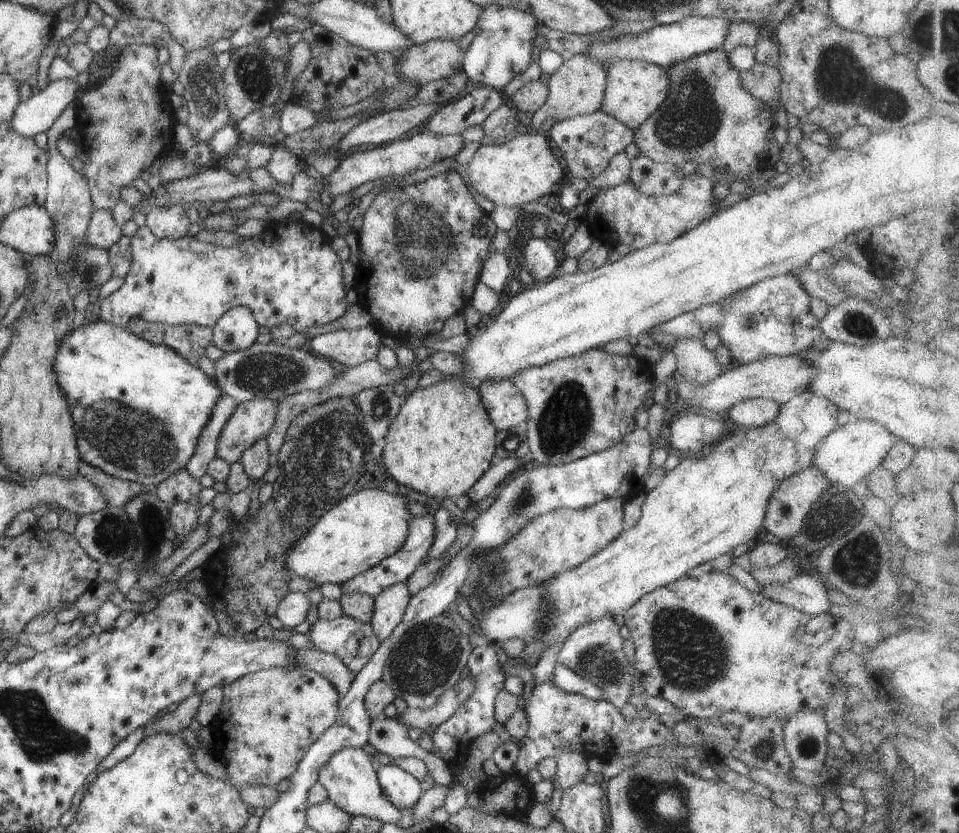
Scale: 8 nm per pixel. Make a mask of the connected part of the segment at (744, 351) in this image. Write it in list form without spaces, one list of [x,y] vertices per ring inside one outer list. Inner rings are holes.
[[[795,272],[787,273],[757,281],[745,289],[733,292],[728,298],[684,312],[645,333],[649,336],[650,333],[661,332],[673,335],[675,338],[697,338],[697,340],[701,340],[709,330],[715,331],[715,334],[719,336],[720,344],[723,344],[729,350],[733,365],[747,364],[771,355],[801,354],[812,346],[821,337],[821,334],[815,316],[809,314],[811,297],[801,288],[801,284],[794,274]]]

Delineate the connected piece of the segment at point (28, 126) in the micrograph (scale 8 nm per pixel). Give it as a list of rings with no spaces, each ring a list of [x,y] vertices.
[[[69,78],[47,81],[43,90],[35,90],[7,120],[10,132],[31,138],[37,133],[46,132],[67,105],[73,102],[80,88]]]

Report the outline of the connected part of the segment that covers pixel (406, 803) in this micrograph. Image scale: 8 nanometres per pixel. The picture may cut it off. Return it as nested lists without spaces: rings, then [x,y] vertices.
[[[393,764],[376,767],[375,777],[382,796],[399,811],[413,807],[425,790],[422,784]]]

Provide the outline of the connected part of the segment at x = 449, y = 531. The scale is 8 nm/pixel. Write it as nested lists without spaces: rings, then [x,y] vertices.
[[[440,504],[434,507],[432,513],[434,540],[426,556],[422,559],[423,564],[441,557],[443,552],[446,552],[456,540],[457,527],[452,521],[453,516],[449,515],[449,512],[443,509]]]

